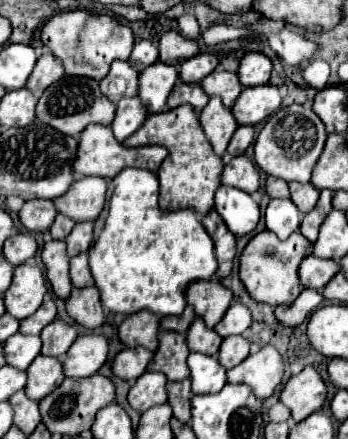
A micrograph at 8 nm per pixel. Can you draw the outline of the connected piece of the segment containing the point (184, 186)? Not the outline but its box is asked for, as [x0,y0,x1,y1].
[124,105,222,217]

